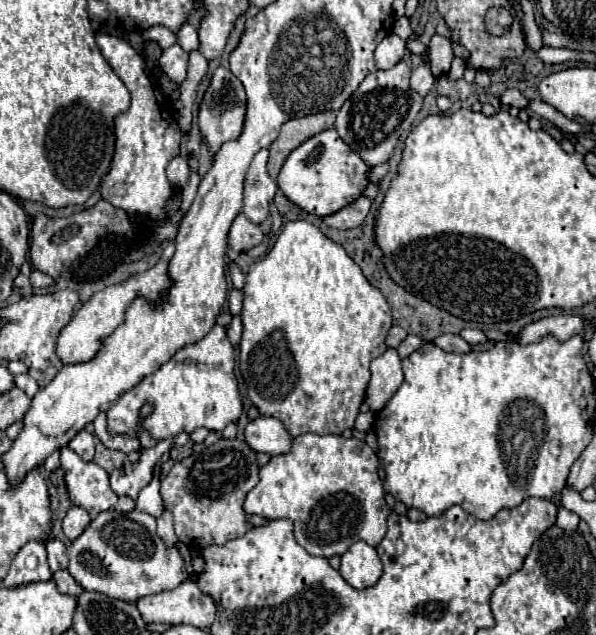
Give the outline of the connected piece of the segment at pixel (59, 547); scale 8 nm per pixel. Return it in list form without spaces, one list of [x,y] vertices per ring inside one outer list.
[[[50,540],[46,544],[46,552],[48,552],[48,564],[52,572],[68,568],[68,552],[60,540]]]

